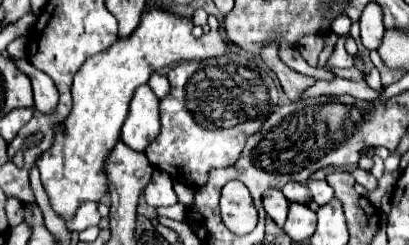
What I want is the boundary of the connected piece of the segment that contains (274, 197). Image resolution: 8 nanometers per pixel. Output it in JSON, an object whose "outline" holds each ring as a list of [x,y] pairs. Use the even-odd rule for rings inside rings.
{"outline":[[[270,188],[264,192],[262,196],[262,202],[264,202],[264,210],[266,214],[278,224],[282,226],[286,222],[286,214],[288,214],[288,200],[284,198],[284,194],[276,188]]]}

